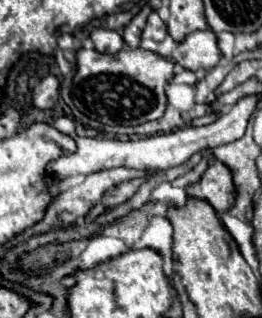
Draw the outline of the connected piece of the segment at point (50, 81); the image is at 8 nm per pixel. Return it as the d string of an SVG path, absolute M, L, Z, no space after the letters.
M48 74L32 88L32 102L40 110L50 110L54 108L56 100L58 100L58 80L52 74Z

